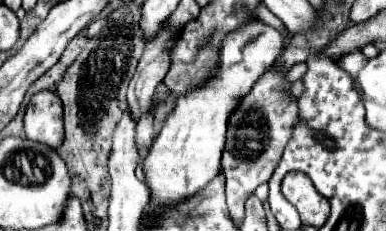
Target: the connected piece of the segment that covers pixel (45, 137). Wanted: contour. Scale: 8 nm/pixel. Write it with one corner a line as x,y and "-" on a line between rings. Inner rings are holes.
39,91
25,111
25,135
57,149
63,139
63,105
53,91

